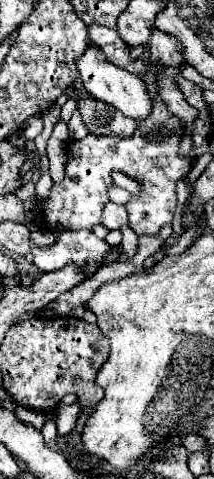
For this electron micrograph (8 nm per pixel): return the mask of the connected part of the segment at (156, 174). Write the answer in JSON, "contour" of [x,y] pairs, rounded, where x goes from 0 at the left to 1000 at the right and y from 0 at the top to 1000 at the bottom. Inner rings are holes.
{"contour":[[[734,205],[734,242],[696,242],[678,259],[650,259],[603,292],[453,280],[332,292],[322,301],[341,301],[341,322],[332,309],[304,313],[304,372],[285,380],[248,380],[229,409],[192,422],[192,476],[257,493],[379,476],[425,480],[472,463],[481,434],[509,422],[500,392],[519,384],[519,363],[575,359],[668,388],[668,409],[612,413],[584,430],[603,443],[603,472],[640,489],[734,489],[771,468],[808,463],[827,438],[827,376],[893,355],[883,334],[846,334],[846,326],[827,326],[836,292],[846,267],[827,267],[827,251],[771,234],[752,205]]]}

